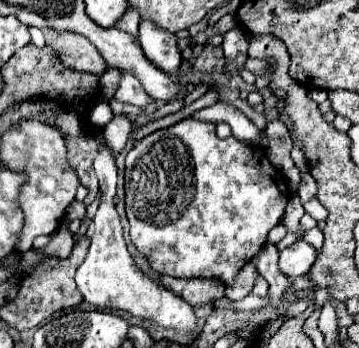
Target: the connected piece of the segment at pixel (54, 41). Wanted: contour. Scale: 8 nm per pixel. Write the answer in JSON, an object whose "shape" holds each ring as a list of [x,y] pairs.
{"shape":[[[45,29],[45,41],[53,51],[57,51],[59,59],[75,71],[103,73],[107,69],[99,51],[87,39],[75,35],[73,31]]]}

